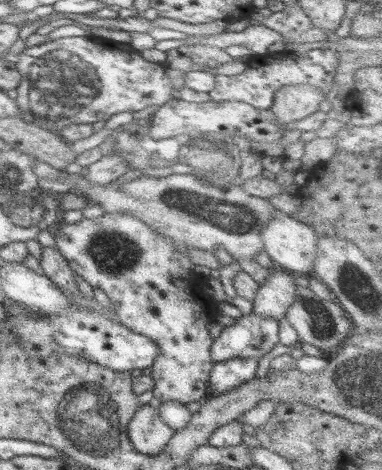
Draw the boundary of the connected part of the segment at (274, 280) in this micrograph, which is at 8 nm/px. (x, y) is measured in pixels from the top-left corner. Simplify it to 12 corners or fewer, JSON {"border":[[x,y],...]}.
{"border":[[270,272],[251,312],[276,321],[297,298],[295,274]]}

